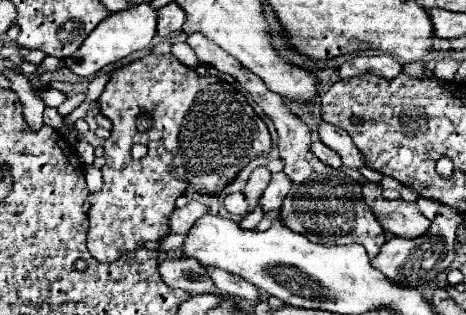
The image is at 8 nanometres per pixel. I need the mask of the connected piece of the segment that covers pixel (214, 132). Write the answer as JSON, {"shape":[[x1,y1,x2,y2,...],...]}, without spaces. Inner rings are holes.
{"shape":[[150,53,138,61,128,63,126,67,112,71,110,81,98,97,98,105,102,115,106,115,114,123,114,127,112,135,104,141,104,187,102,191,88,197,92,205,88,213,88,251,94,259,104,263,116,261,124,251,136,249,146,241,164,239,170,233,168,217,174,211,174,201,182,191,186,191,188,183,192,183,196,191,212,195,224,185,232,183,252,159,262,157,272,149,268,127,246,101,244,93,240,93,232,83,224,81,218,75,198,75,194,69,182,65,172,53],[142,109,150,111,154,117,154,125,146,133,140,133,134,125,134,119],[134,143,148,145,148,155,140,161,128,157,128,149]]}

